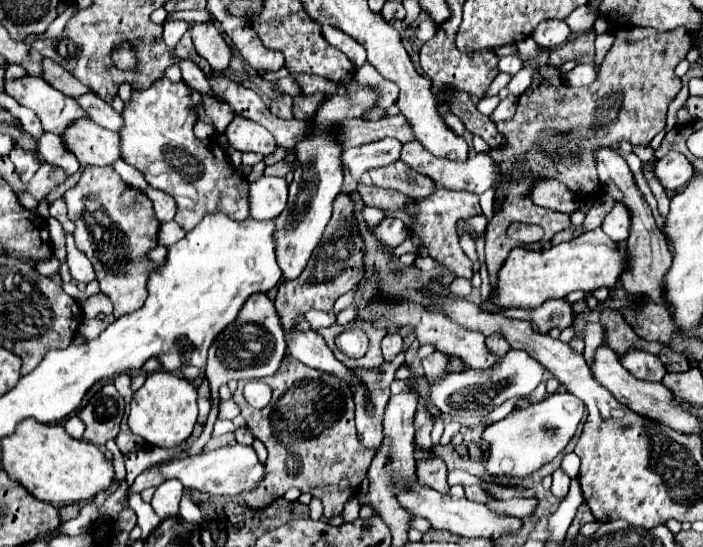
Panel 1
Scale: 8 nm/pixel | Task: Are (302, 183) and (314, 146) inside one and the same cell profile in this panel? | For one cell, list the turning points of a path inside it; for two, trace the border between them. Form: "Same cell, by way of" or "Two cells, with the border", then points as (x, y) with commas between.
Same cell, by way of (311, 165)

